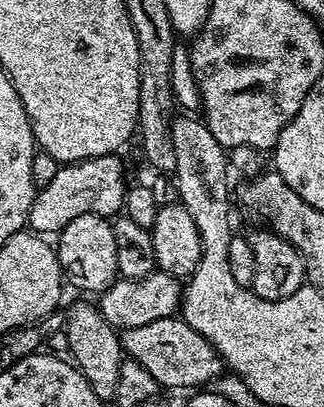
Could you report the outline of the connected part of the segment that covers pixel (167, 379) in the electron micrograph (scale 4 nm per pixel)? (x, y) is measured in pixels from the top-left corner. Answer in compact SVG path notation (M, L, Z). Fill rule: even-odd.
M181 317L149 321L147 325L141 325L139 328L124 330L121 342L124 356L137 360L145 369L149 369L153 381L157 381L160 388L163 389L167 389L167 387L195 387L191 389L199 389L204 385L214 384L215 380L225 371L224 361L215 352L213 345L209 341L205 341L205 337L201 337L201 333L197 333L197 329L193 329Z

